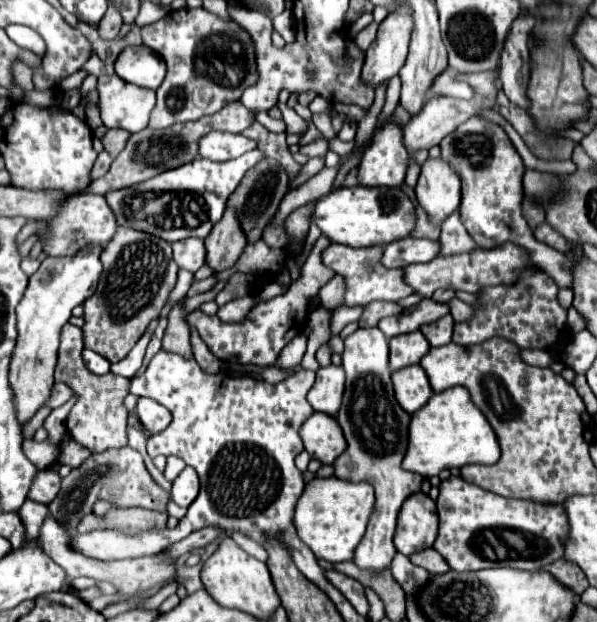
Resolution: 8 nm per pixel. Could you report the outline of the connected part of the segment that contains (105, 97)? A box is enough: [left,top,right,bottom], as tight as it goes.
[98,76,156,132]

